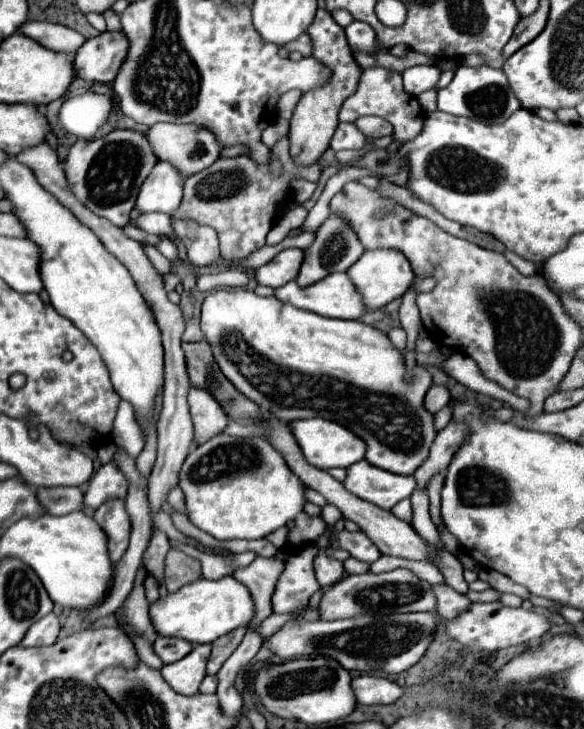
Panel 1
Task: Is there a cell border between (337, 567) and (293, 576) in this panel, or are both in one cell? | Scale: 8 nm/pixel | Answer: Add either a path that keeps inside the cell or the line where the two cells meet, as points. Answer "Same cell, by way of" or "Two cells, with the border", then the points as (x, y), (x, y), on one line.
Two cells, with the border (319, 548), (318, 554), (315, 556), (313, 562), (313, 570), (317, 582), (321, 585), (321, 587)

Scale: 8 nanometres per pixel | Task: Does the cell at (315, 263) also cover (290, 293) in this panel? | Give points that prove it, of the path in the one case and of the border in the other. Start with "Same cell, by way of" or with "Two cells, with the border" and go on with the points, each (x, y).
Two cells, with the border (296, 280), (300, 287), (307, 287), (312, 286), (312, 283), (316, 283), (316, 281), (320, 281), (320, 279), (332, 273), (346, 272)

